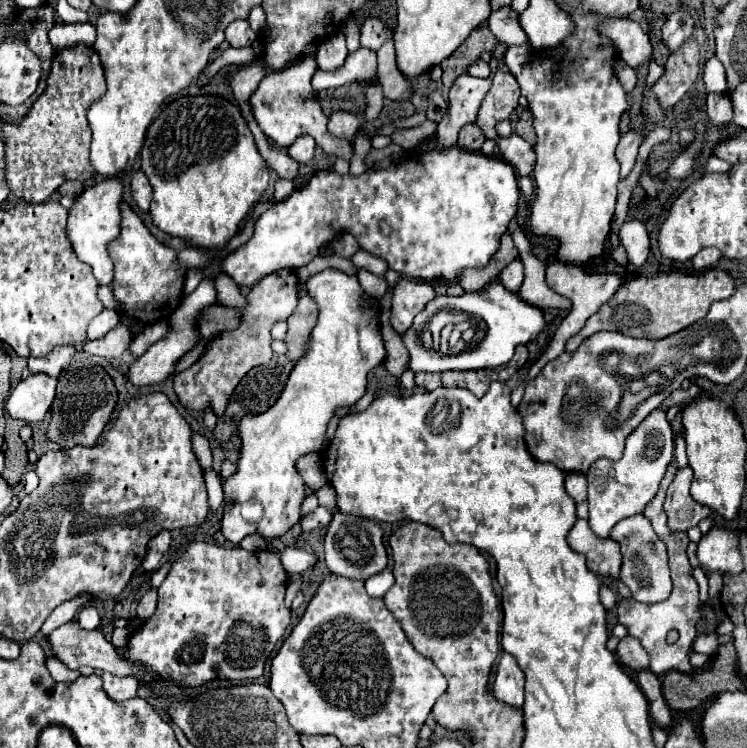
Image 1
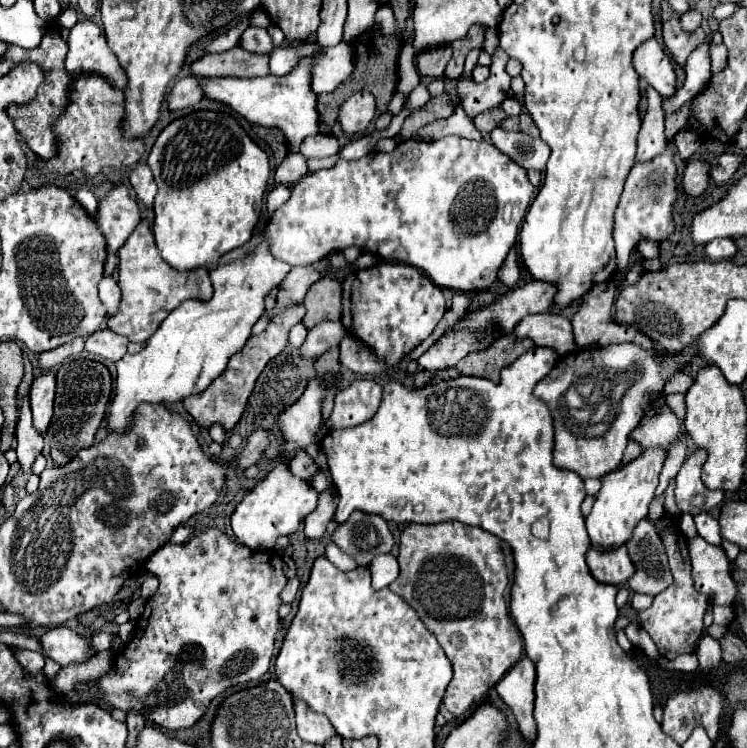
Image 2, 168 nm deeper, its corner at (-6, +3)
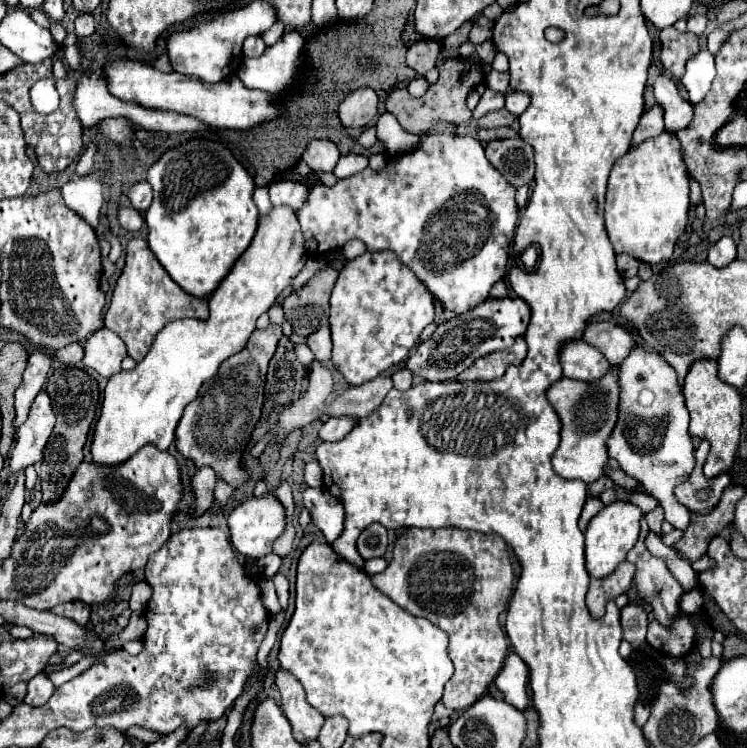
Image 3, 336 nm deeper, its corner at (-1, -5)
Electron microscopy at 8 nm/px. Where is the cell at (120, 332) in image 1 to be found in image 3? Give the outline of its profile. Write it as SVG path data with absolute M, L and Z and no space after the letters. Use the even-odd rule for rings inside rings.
M99 329L85 341L85 357L83 363L95 369L101 377L111 379L121 371L121 361L127 357L127 347L117 337L117 333L109 329Z

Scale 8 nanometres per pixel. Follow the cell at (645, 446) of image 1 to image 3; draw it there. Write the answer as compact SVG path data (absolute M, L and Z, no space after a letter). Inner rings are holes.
M617 501L613 505L607 505L601 513L597 513L585 531L585 567L589 577L605 579L609 577L615 567L625 561L629 549L639 539L639 521L641 521L641 509L627 501Z

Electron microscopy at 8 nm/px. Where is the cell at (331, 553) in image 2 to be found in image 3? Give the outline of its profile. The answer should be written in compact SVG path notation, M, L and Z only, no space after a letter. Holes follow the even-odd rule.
M407 529L395 543L393 561L387 565L383 573L371 575L373 585L389 595L397 605L413 613L415 617L427 617L433 625L439 625L449 635L449 657L455 665L453 677L445 685L443 703L447 709L465 711L480 697L493 679L497 677L499 669L503 667L509 641L499 625L499 613L507 607L513 595L513 567L509 559L509 551L505 541L499 535L481 535L477 531L463 531L463 529Z

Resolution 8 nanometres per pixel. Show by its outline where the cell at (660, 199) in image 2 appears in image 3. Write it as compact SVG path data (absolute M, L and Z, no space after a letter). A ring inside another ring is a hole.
M663 131L619 157L605 193L605 227L615 253L627 253L645 263L669 261L675 241L687 229L689 183L691 175L675 133Z

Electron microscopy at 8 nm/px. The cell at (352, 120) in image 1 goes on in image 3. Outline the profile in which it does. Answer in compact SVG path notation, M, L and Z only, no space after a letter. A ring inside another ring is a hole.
M359 87L351 91L339 105L341 123L351 127L367 127L377 117L377 93L371 87Z

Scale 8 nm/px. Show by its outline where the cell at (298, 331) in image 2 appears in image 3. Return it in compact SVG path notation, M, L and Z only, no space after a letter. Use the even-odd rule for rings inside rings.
M295 345L295 355L297 355L297 359L299 359L303 365L307 365L307 367L311 367L313 363L317 363L313 351L311 351L307 345Z

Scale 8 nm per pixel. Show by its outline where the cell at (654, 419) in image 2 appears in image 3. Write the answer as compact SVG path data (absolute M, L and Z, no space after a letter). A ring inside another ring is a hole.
M641 343L629 351L617 369L621 401L617 407L617 425L607 441L607 453L629 477L641 481L649 495L661 501L665 519L675 529L685 529L691 513L681 503L671 503L671 499L675 499L673 489L687 481L695 467L695 445L689 435L689 411L685 407L677 373L659 353L645 349Z

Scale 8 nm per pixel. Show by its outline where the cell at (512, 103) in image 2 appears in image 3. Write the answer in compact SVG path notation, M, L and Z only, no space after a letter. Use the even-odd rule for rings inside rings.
M511 91L511 93L507 93L505 109L509 109L509 111L515 113L515 115L521 115L521 113L527 109L529 101L531 101L529 93L523 93L523 91Z

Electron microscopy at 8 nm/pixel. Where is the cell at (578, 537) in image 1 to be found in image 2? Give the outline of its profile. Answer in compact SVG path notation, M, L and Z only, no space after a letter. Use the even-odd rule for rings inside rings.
M624 545L616 549L590 547L586 553L586 563L590 567L590 573L602 583L624 585L634 573L634 565Z

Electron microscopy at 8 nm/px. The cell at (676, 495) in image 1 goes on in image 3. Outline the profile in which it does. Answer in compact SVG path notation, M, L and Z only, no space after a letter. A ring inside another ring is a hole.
M703 439L695 451L695 457L697 457L697 465L691 473L691 477L677 485L675 487L675 497L681 505L685 505L689 511L703 511L703 509L713 509L719 499L721 499L721 493L723 489L729 485L729 473L721 473L717 475L717 479L707 479L703 475L703 463L705 463L705 457L709 453L709 441Z

